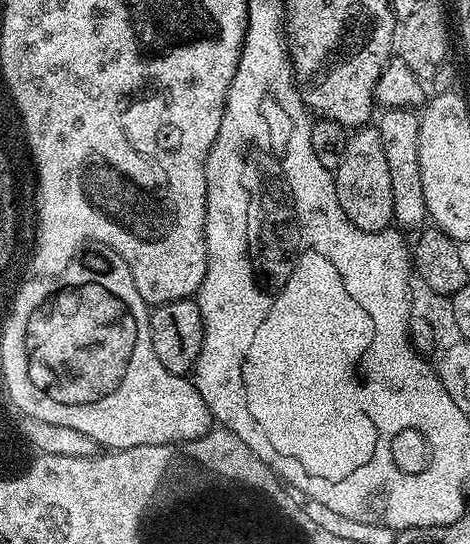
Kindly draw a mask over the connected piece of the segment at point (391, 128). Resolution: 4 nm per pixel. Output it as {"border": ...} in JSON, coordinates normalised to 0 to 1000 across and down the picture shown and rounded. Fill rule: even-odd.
{"border":[[[828,199],[811,208],[804,233],[813,254],[813,272],[821,276],[821,298],[830,303],[830,342],[838,342],[836,406],[845,414],[851,410],[853,421],[900,421],[913,403],[913,393],[906,357],[898,357],[898,313],[889,305],[891,211],[874,199]]]}

